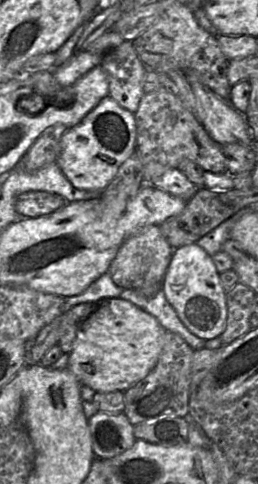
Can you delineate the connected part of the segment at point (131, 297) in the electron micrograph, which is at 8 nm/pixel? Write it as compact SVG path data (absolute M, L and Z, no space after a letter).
M162 288L152 297L144 296L139 290L124 289L119 298L136 305L154 316L166 331L178 334L195 351L204 348L206 340L195 336L185 327L174 308L168 302Z

